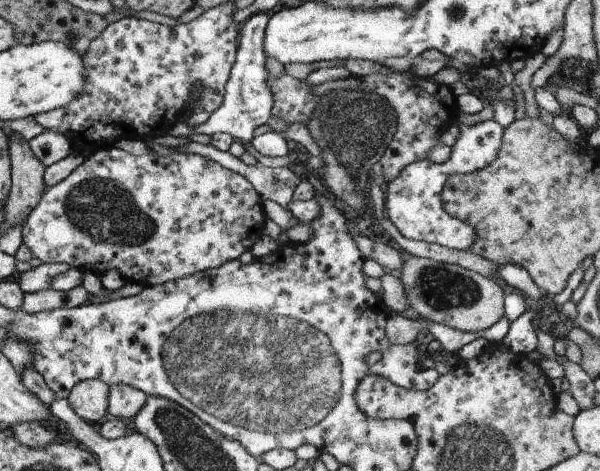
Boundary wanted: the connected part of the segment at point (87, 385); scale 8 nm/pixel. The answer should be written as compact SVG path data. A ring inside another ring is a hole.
M86 379L72 388L67 400L82 420L100 424L109 416L108 393L109 386L102 380Z

